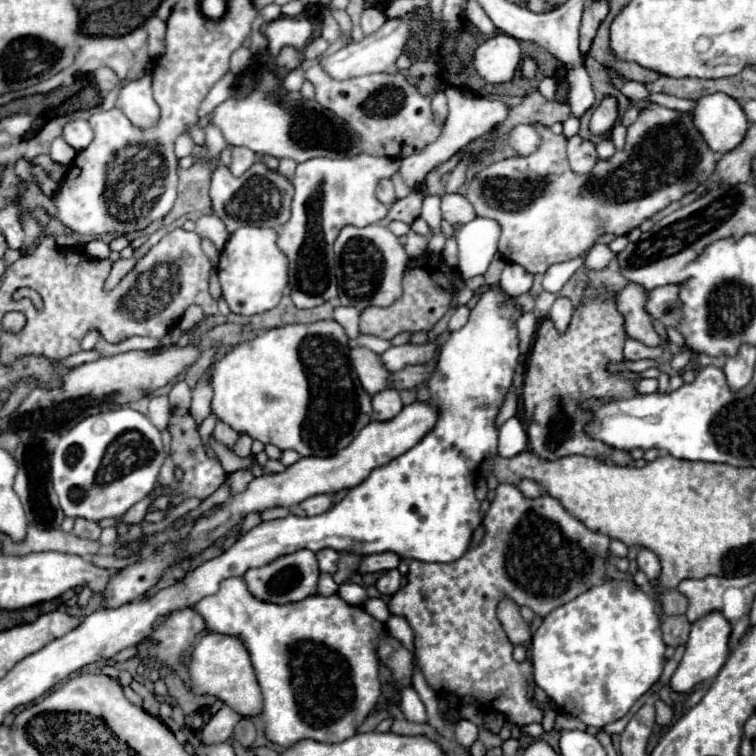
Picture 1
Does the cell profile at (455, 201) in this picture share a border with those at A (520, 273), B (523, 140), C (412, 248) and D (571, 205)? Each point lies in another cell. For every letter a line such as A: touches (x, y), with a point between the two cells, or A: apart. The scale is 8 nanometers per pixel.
A: apart
B: apart
C: apart
D: touches (470, 203)

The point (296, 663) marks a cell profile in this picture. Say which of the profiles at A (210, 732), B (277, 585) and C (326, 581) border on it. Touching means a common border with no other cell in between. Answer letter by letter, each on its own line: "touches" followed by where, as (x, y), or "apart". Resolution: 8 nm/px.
A: apart
B: touches (269, 601)
C: touches (326, 595)

